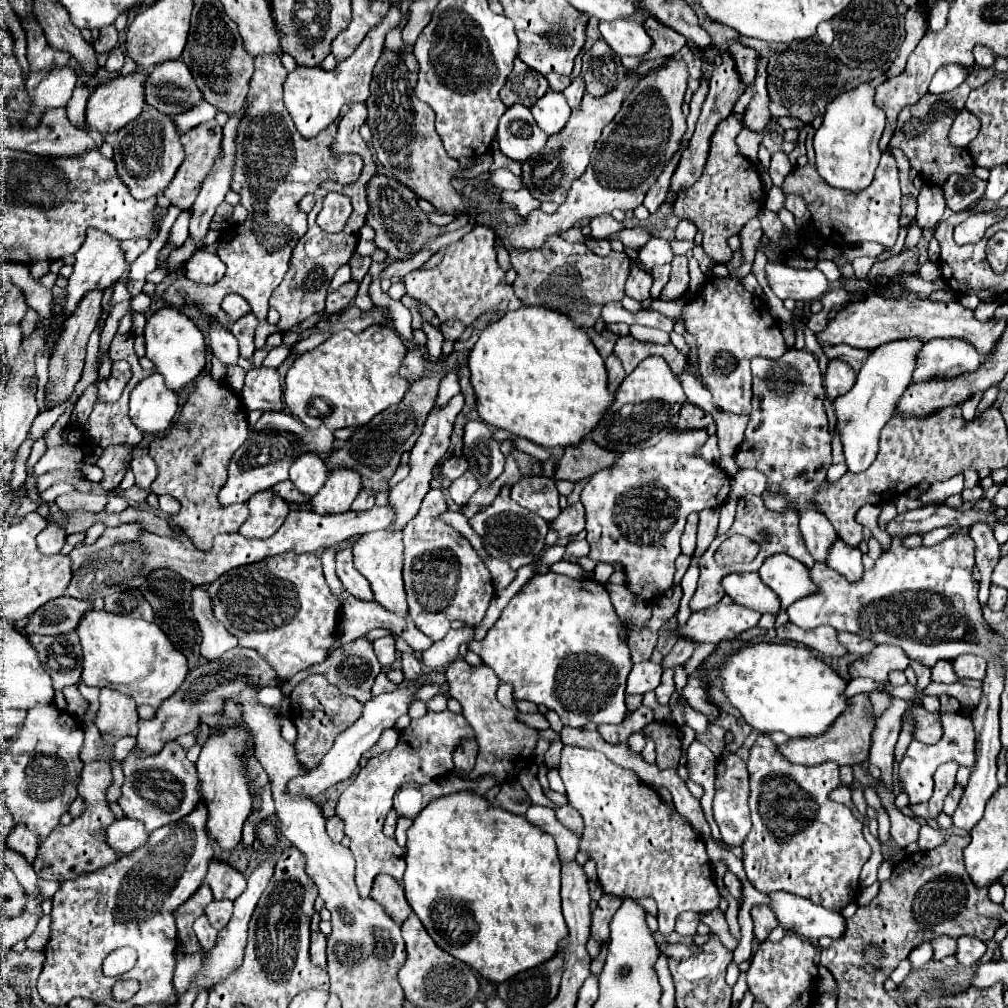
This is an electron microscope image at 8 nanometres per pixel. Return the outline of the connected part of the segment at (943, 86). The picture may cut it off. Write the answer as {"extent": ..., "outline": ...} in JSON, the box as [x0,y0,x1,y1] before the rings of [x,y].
{"extent":[930,64,968,94],"outline":[[[948,64],[942,66],[938,70],[938,74],[934,74],[932,82],[930,82],[930,92],[932,94],[944,94],[950,92],[954,88],[958,88],[966,78],[968,78],[968,68],[960,66],[960,64]]]}

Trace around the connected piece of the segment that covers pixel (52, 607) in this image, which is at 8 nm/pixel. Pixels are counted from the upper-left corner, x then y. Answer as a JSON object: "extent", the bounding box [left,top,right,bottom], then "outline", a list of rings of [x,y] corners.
{"extent":[26,596,92,634],"outline":[[[70,596],[54,598],[54,602],[46,602],[42,610],[30,616],[26,634],[62,634],[76,630],[88,610],[92,610],[92,602],[88,600],[74,600]]]}

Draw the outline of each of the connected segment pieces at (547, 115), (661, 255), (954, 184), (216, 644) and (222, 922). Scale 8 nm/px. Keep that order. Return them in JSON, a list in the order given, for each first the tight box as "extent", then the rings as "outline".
[{"extent":[532,90,570,136],"outline":[[[548,90],[544,98],[540,98],[532,106],[532,116],[538,128],[544,130],[548,136],[552,136],[552,134],[558,134],[562,126],[566,126],[570,118],[570,106],[566,104],[566,98],[562,96],[562,92]]]},{"extent":[638,238,674,268],"outline":[[[650,238],[638,254],[640,254],[642,264],[648,266],[648,268],[668,264],[668,262],[672,262],[672,256],[674,256],[672,248],[670,248],[670,242],[662,240],[662,238]]]},{"extent":[942,174,988,212],"outline":[[[950,174],[950,178],[946,178],[946,182],[942,184],[946,206],[952,212],[962,212],[962,210],[972,208],[982,198],[986,184],[988,182],[976,178],[974,174],[970,174],[970,176]]]},{"extent":[192,588,238,662],"outline":[[[194,588],[192,600],[194,600],[192,612],[194,612],[194,618],[196,618],[200,632],[202,632],[200,656],[206,662],[214,662],[224,652],[234,648],[238,644],[238,640],[214,618],[212,608],[210,608],[210,596],[204,588]]]},{"extent":[206,900,232,931],"outline":[[[220,900],[220,902],[210,902],[206,906],[206,916],[210,924],[220,931],[228,924],[232,916],[232,902],[230,900]]]}]

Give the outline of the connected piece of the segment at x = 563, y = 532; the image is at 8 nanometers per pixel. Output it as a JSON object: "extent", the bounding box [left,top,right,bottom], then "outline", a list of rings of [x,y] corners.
{"extent":[550,502,586,538],"outline":[[[580,502],[568,506],[566,510],[560,512],[560,516],[550,522],[550,528],[560,536],[560,538],[566,538],[566,536],[574,536],[578,532],[582,532],[586,526],[584,522],[584,506]]]}

